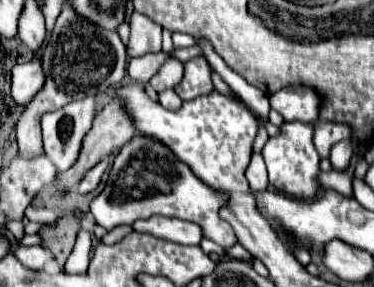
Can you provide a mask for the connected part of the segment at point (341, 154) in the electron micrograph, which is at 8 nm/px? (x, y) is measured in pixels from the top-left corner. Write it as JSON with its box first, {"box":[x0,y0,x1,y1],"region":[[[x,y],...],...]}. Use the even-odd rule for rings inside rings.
{"box":[329,141,351,173],"region":[[[341,141],[341,143],[337,143],[337,145],[333,145],[333,147],[331,147],[329,161],[331,161],[331,167],[333,167],[333,171],[339,171],[339,173],[343,173],[343,171],[347,169],[347,161],[351,161],[349,145],[351,145],[351,141]]]}

